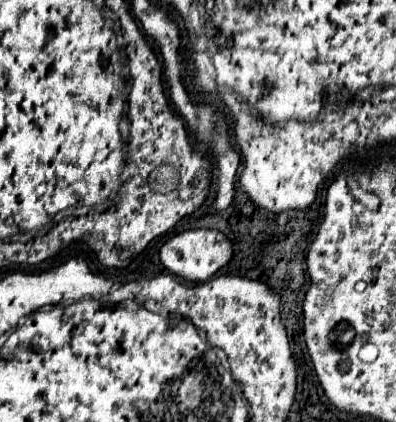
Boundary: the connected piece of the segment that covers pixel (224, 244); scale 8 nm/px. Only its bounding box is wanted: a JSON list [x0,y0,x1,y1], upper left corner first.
[159,228,233,282]

